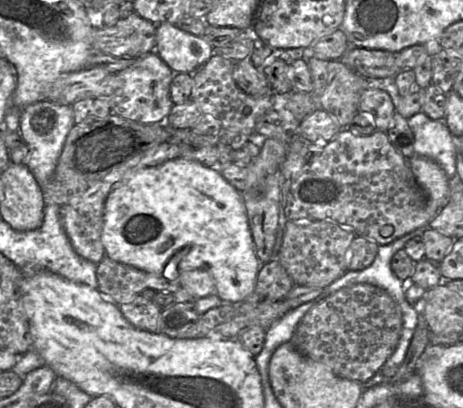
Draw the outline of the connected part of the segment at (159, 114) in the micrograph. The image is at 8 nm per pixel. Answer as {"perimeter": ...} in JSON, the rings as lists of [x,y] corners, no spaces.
{"perimeter":[[[155,51],[136,58],[131,67],[116,75],[119,77],[119,88],[109,98],[112,113],[142,124],[165,123],[174,105],[170,86],[175,73]]]}

